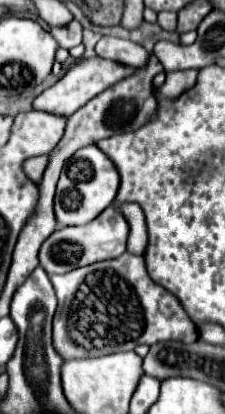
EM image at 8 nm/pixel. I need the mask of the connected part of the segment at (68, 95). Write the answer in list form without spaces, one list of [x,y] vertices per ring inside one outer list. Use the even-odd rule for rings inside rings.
[[[101,57],[88,58],[88,60],[80,60],[74,68],[70,68],[54,86],[50,86],[48,90],[44,90],[34,102],[32,108],[34,110],[42,110],[42,112],[54,112],[56,116],[72,116],[72,112],[76,112],[78,108],[82,108],[88,100],[92,100],[94,96],[98,96],[100,92],[104,92],[106,88],[114,86],[116,82],[130,76],[135,72],[136,68],[117,63],[115,61],[103,59]]]

